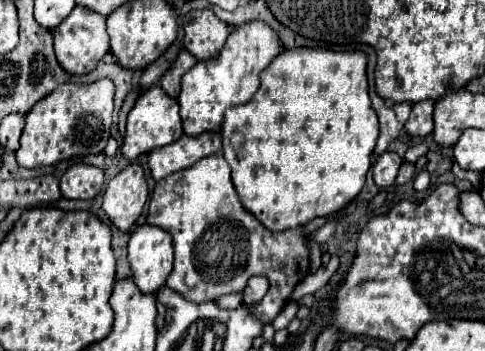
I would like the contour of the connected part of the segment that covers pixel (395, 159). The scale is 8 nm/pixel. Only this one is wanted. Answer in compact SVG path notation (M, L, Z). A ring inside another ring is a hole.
M386 151L378 157L374 169L372 169L372 175L374 175L374 183L378 187L390 187L394 185L396 181L396 175L398 175L398 169L402 165L402 157L394 151Z

